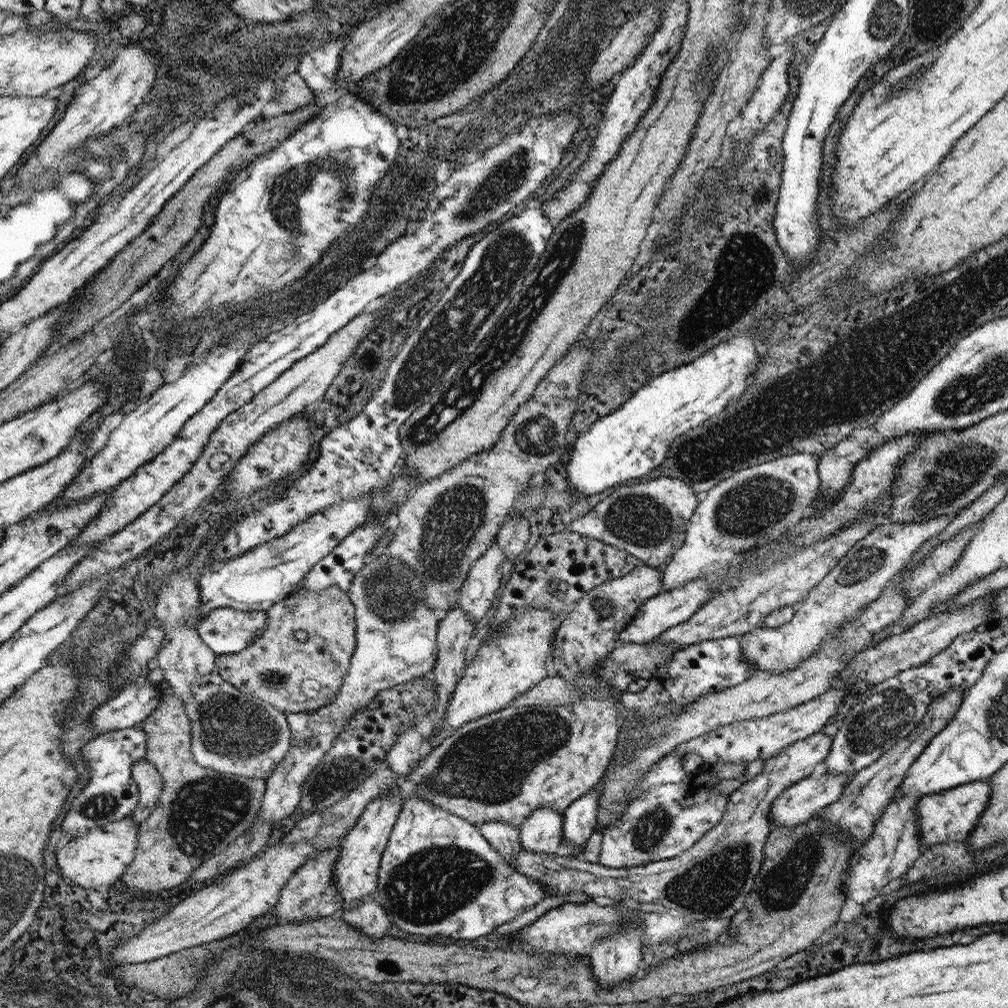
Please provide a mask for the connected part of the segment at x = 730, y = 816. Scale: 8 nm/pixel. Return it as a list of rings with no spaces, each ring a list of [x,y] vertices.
[[[820,731],[784,748],[778,755],[765,761],[758,775],[747,780],[730,795],[730,804],[719,824],[686,853],[668,861],[615,869],[600,863],[586,862],[581,858],[532,853],[523,848],[510,861],[520,874],[541,882],[549,896],[578,892],[589,900],[601,902],[660,904],[671,913],[697,921],[704,922],[709,918],[731,919],[744,906],[762,868],[763,848],[773,829],[769,817],[772,801],[781,796],[786,788],[812,773],[816,764],[824,762],[831,752],[832,742],[832,736]]]

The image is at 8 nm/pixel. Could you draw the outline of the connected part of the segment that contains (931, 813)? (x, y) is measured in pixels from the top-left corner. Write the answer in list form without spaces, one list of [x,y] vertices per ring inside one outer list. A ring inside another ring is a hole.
[[[986,779],[984,782],[975,781],[958,786],[956,789],[949,789],[948,791],[942,791],[942,793],[932,793],[932,795],[920,798],[916,805],[915,816],[919,818],[917,820],[917,828],[919,828],[919,839],[924,848],[928,848],[928,846],[932,846],[933,844],[948,842],[949,840],[967,838],[975,827],[976,822],[978,822],[980,815],[987,807],[990,794],[992,794],[992,785],[990,785],[990,779]]]

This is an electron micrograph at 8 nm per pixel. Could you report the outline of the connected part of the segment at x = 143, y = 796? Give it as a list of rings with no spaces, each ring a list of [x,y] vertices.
[[[147,759],[133,764],[132,779],[139,789],[140,801],[131,813],[131,817],[141,825],[155,810],[158,797],[162,793],[164,780],[158,769]]]

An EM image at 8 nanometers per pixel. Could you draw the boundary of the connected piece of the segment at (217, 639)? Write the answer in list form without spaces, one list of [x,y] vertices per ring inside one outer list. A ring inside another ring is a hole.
[[[217,608],[200,620],[199,637],[216,656],[247,649],[267,629],[265,610]]]

